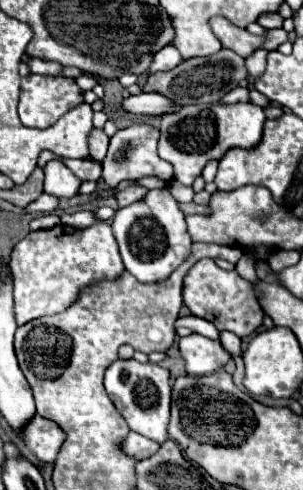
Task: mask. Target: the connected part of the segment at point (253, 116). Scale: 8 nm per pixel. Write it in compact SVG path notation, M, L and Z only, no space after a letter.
M213 102L213 104L187 104L181 106L175 112L167 112L161 116L161 138L159 138L159 156L167 162L173 164L175 168L175 180L179 180L185 186L191 186L193 180L201 174L203 166L213 160L213 158L221 158L229 148L251 148L259 144L259 138L263 134L263 124L265 124L267 116L263 112L261 106L253 104L253 102L245 102L245 104L221 104L221 102Z

